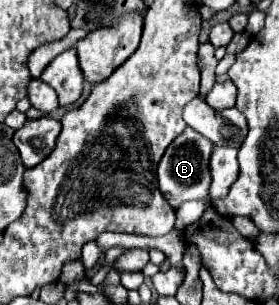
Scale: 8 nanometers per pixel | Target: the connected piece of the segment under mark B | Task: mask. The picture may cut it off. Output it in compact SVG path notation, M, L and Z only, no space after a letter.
M187 127L165 151L165 155L159 161L157 167L157 179L159 189L163 197L173 205L179 207L187 201L199 201L209 199L209 185L211 185L211 173L209 173L209 159L213 153L213 143L203 137L199 131Z

